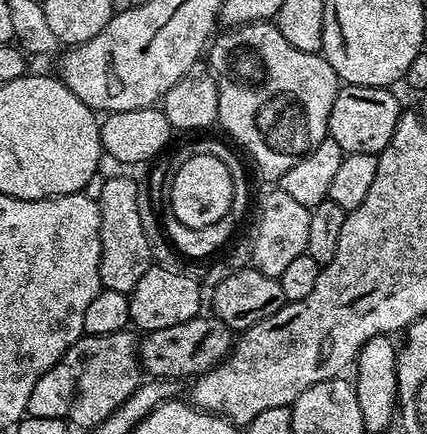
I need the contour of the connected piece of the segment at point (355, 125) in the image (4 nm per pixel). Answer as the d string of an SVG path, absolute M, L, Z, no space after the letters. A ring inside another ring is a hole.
M341 85L338 96L334 100L334 108L330 108L328 121L328 137L333 138L345 154L375 154L380 155L390 144L390 136L394 136L394 128L398 124L402 107L398 99L392 95L391 89L382 86L349 86Z

